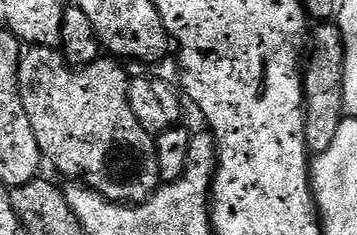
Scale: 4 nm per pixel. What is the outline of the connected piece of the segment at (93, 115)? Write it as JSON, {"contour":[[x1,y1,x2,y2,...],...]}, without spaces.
{"contour":[[32,47,23,54,20,60,20,94,22,95,22,103,26,107,26,115,30,115,30,127,34,127,34,139,38,139,40,156,47,164,49,161,62,176,69,177,69,182,87,186,92,190,93,194,103,197,109,203,141,205,144,201,149,201,162,184,160,180,158,151,156,150,156,137,148,133,146,127,142,127,142,123,138,123,138,115,134,115,130,99,128,98,130,73,127,73,119,64,123,65,115,56,101,55,94,63,73,68,73,66,69,65,68,60,64,58,64,54,59,48]]}

